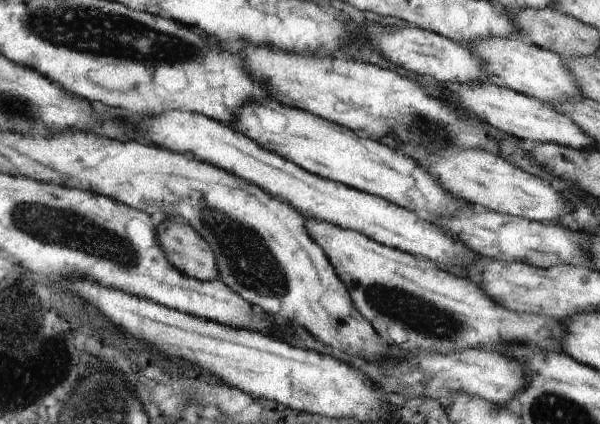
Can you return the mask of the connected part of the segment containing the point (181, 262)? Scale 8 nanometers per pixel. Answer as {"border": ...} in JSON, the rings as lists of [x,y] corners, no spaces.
{"border":[[[173,218],[170,221],[164,220],[163,222],[156,220],[156,233],[160,240],[160,247],[163,248],[168,261],[179,268],[181,272],[203,282],[219,277],[215,252],[212,251],[207,240],[204,240],[203,236],[201,236],[191,224],[178,218]]]}

